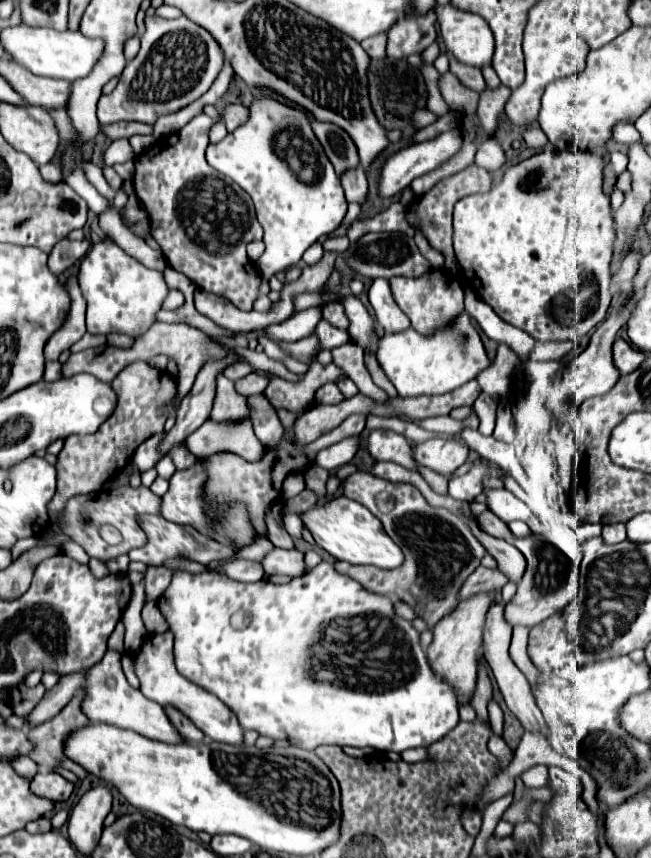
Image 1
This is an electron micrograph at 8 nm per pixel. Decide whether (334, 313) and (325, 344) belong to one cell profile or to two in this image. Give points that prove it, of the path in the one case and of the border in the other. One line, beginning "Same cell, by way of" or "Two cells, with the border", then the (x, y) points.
Two cells, with the border (322, 317), (326, 318), (326, 320), (330, 324), (333, 324), (334, 326), (341, 328), (342, 330), (347, 330)

